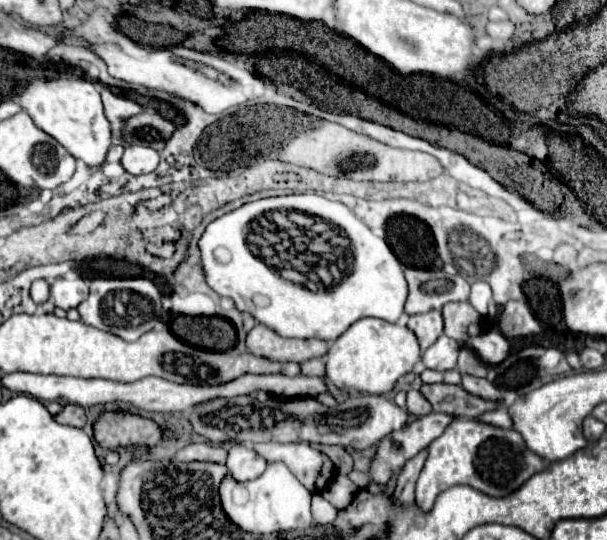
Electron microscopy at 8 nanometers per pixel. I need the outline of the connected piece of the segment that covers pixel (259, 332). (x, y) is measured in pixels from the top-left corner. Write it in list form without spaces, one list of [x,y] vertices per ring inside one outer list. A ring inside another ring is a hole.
[[[255,325],[247,335],[247,349],[255,357],[265,357],[271,361],[309,361],[315,357],[325,357],[329,353],[329,343],[321,339],[285,339],[265,325]]]

